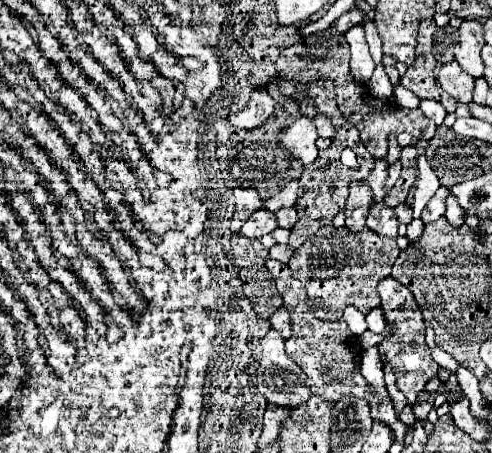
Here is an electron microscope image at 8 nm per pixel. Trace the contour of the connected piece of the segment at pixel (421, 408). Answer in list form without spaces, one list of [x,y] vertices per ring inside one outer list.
[[[429,393],[431,395],[431,397],[429,397],[428,400],[426,401],[416,401],[413,404],[413,411],[415,413],[415,416],[419,419],[419,420],[423,420],[426,419],[428,413],[430,412],[430,410],[433,408],[433,401],[434,401],[434,397],[435,397],[435,393]]]

